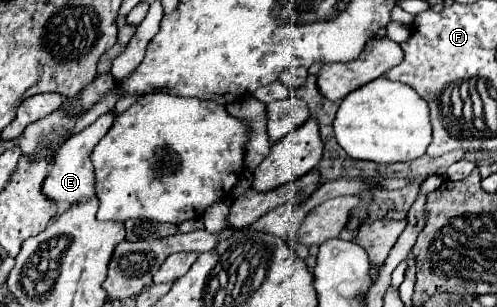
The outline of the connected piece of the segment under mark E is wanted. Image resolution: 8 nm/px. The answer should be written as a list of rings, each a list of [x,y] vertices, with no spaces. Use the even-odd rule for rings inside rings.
[[[105,113],[93,125],[89,125],[81,133],[73,135],[59,147],[59,151],[53,157],[53,169],[49,171],[49,175],[45,177],[45,183],[41,187],[41,191],[47,199],[51,199],[55,203],[65,203],[67,207],[93,199],[93,165],[89,163],[89,155],[91,155],[93,147],[99,143],[99,139],[109,131],[113,121],[115,121],[115,115]]]

